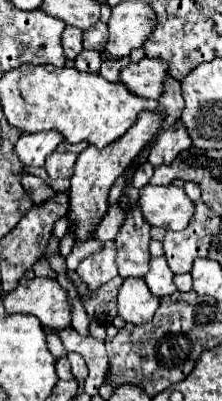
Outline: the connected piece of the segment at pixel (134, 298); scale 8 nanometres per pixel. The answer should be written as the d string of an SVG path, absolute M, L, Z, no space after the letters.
M126 278L118 290L118 316L130 324L148 324L158 308L158 298L150 294L140 278Z

